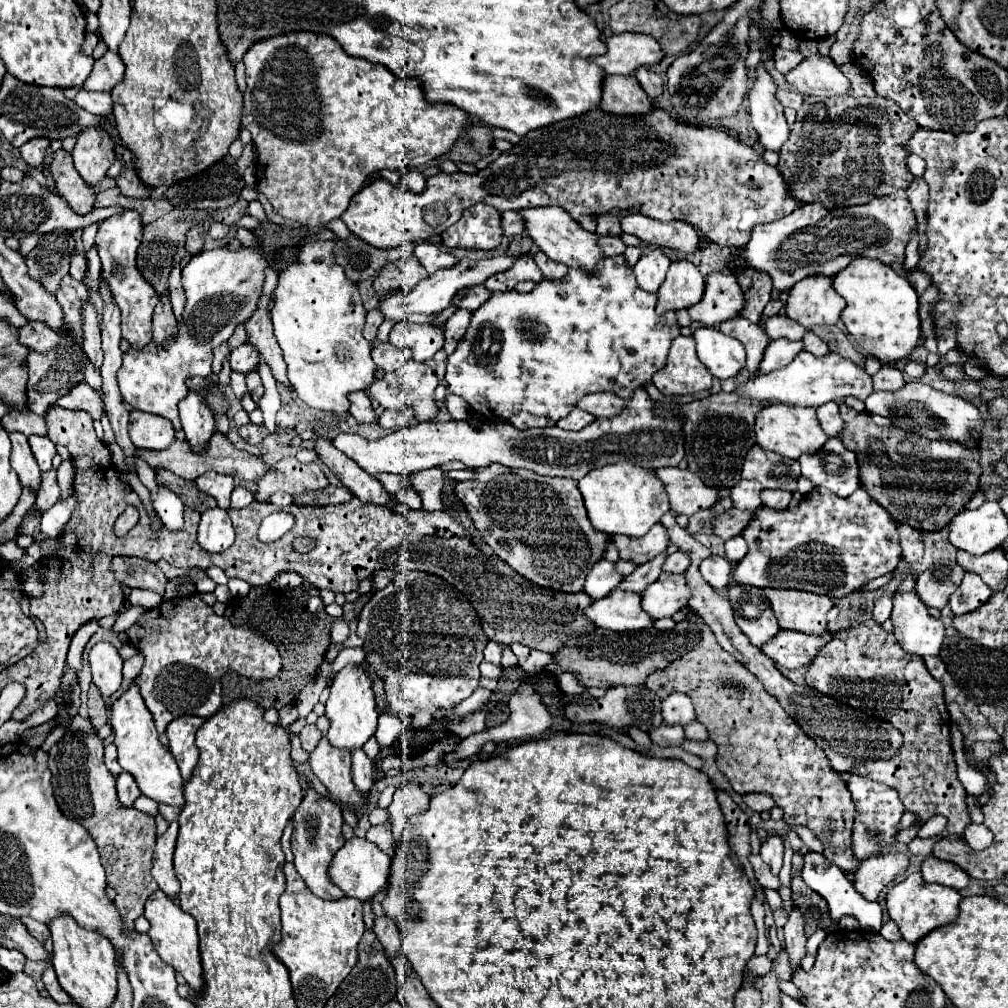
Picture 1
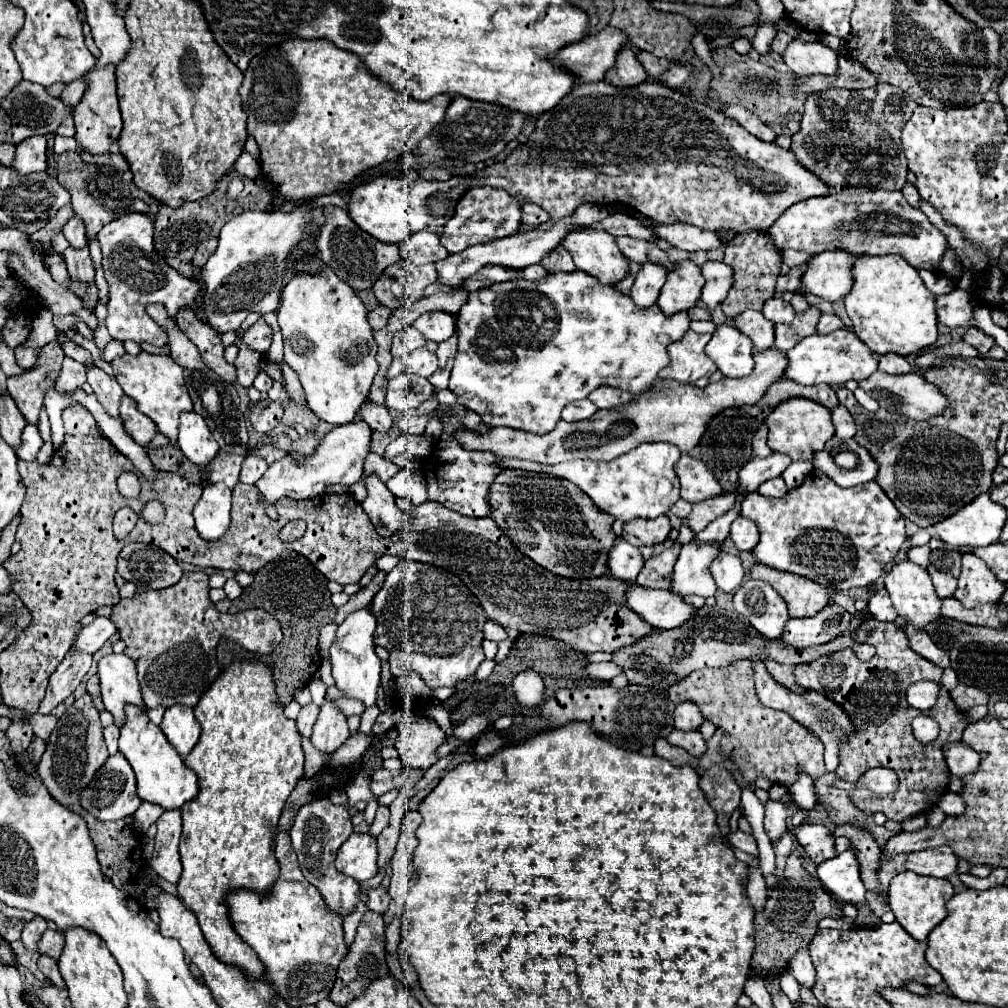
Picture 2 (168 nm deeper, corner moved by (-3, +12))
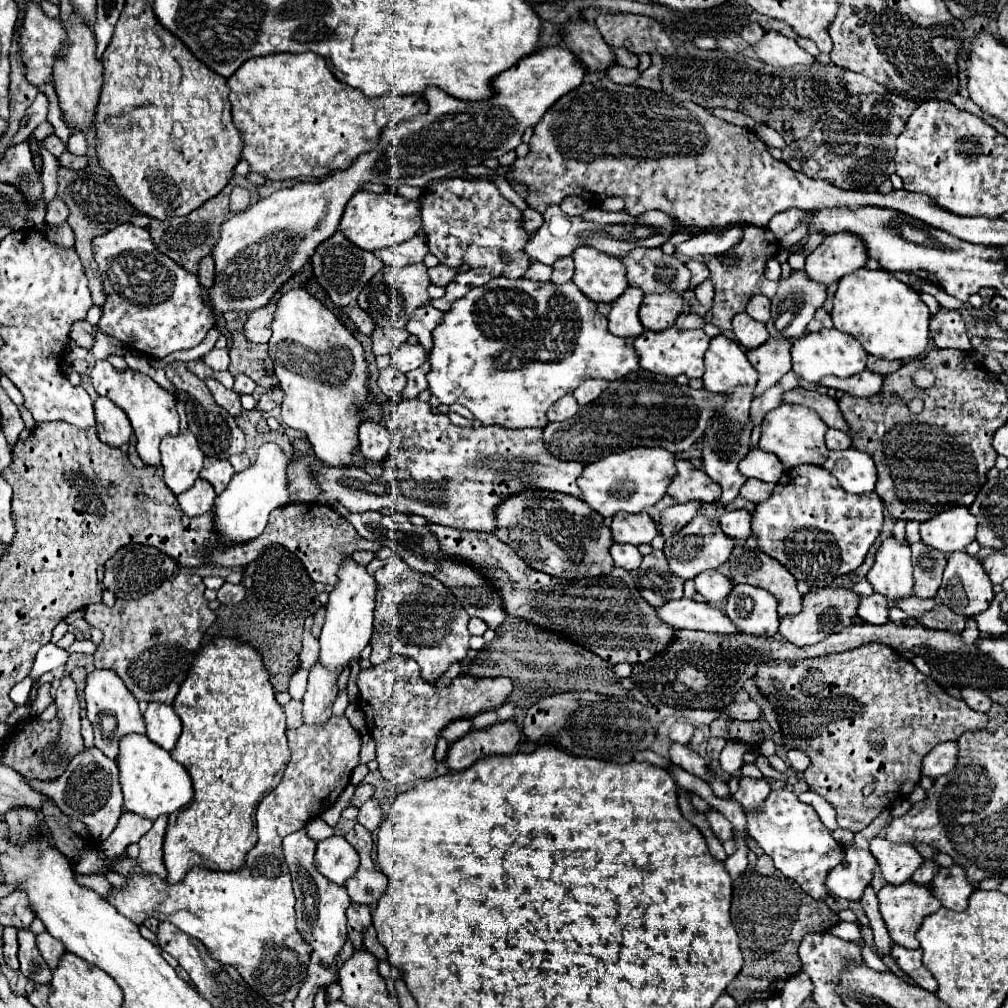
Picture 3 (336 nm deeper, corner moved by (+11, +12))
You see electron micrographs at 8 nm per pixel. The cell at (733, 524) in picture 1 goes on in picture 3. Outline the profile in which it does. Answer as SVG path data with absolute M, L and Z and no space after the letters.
M688 502L688 504L674 504L666 508L660 514L660 534L664 538L674 536L678 530L682 530L700 510L698 502Z

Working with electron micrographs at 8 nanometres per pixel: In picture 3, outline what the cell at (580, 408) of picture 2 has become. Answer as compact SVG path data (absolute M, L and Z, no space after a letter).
M566 394L558 402L554 402L554 406L550 406L550 410L548 410L548 422L568 420L576 412L578 412L578 402L574 402L574 396L572 394Z

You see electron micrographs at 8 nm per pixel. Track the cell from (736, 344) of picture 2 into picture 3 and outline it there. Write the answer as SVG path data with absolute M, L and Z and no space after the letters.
M722 334L712 338L706 358L704 358L704 364L706 364L706 372L702 376L704 390L726 396L726 404L714 410L716 412L714 420L702 434L704 470L710 478L714 478L714 482L718 482L722 486L722 498L720 498L720 502L716 502L716 506L724 506L738 496L740 486L748 480L744 474L740 474L738 464L752 450L752 446L750 446L750 434L752 434L750 402L752 402L754 386L758 382L758 372L748 362L744 350L734 340L728 340Z

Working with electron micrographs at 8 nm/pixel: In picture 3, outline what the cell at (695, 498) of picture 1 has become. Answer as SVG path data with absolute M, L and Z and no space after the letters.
M676 460L678 474L672 478L668 486L668 494L676 502L718 502L720 500L720 486L702 470L694 468L690 460Z

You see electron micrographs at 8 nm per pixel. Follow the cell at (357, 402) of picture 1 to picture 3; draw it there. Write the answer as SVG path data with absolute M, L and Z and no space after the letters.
M364 422L360 430L360 452L370 462L382 462L390 448L390 432L382 424Z

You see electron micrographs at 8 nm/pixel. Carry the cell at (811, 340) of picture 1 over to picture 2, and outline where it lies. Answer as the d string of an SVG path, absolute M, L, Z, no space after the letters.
M822 314L820 316L820 322L818 322L818 334L830 334L830 332L834 332L834 330L838 330L838 328L842 328L842 320L838 318L838 316L828 316L828 314Z

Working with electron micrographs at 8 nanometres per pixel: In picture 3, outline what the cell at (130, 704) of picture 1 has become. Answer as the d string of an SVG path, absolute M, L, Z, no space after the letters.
M128 734L128 738L122 738L118 768L120 768L120 784L124 794L124 808L128 812L156 820L162 814L172 814L184 808L192 800L194 788L186 768L174 762L166 750L150 742L146 736Z

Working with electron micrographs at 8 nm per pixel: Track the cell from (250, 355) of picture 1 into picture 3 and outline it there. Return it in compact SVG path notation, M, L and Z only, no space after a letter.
M270 302L254 312L250 312L250 318L244 326L246 330L246 338L250 342L268 342L270 338L270 326L274 320L274 312L276 312L276 302Z

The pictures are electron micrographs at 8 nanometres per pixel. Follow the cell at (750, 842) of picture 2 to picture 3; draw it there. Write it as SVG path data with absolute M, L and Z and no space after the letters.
M706 810L704 812L706 814L706 818L708 818L708 822L710 822L710 828L712 828L712 832L724 842L724 840L728 840L728 838L732 838L732 826L730 826L730 822L718 812L718 810Z

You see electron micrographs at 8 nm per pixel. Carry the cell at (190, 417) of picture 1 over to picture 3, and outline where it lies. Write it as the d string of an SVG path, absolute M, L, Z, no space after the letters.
M190 430L174 438L164 438L160 444L160 458L164 468L162 480L176 496L192 486L204 462L204 454L198 450L198 440Z

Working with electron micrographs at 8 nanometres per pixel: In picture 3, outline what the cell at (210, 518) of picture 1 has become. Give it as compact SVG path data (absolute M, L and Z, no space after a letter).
M198 478L190 490L186 490L178 496L178 502L180 502L180 508L184 510L184 514L192 518L192 516L210 512L214 498L216 498L216 492L210 486L210 482Z

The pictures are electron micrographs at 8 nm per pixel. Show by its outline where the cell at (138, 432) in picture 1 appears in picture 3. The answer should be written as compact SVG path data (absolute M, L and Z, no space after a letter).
M98 398L94 402L94 416L96 416L96 428L98 428L98 438L102 438L104 444L120 448L126 444L132 436L132 426L130 420L126 418L124 410L114 406L108 398Z

